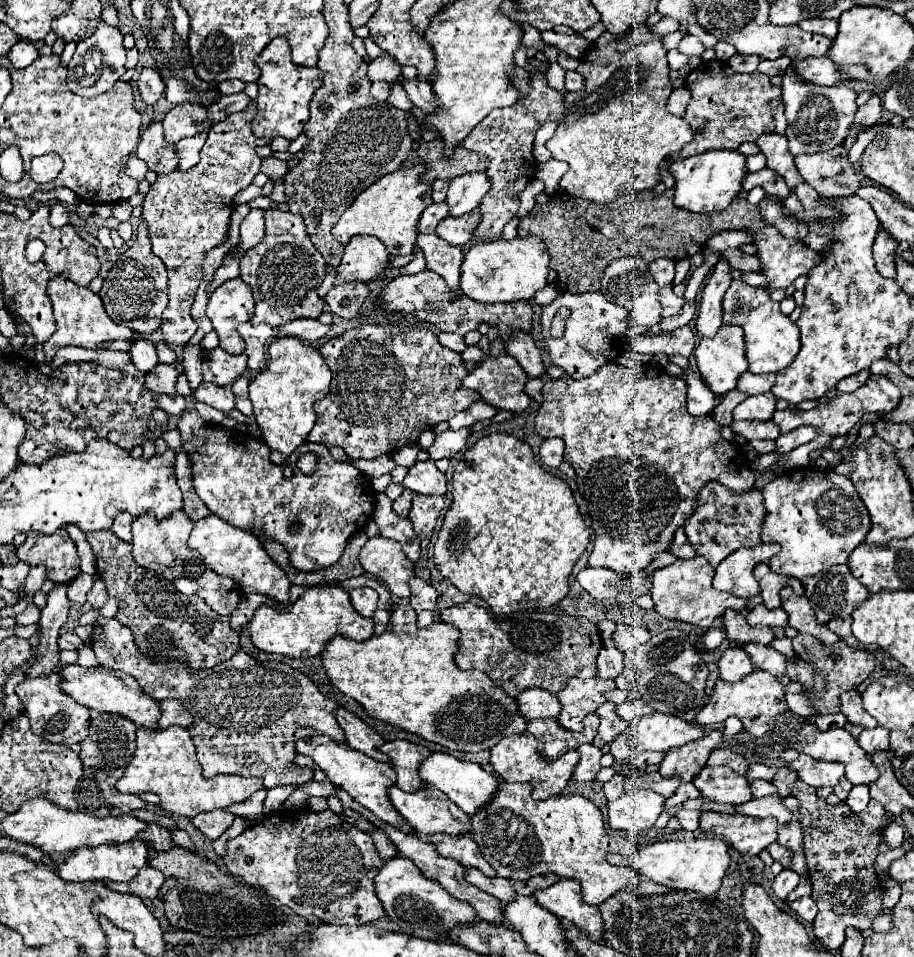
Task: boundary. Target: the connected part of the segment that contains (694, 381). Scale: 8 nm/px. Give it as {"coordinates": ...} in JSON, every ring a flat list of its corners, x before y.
{"coordinates":[[685,371,687,383,687,409,691,415,709,415,721,401,703,381,703,377,695,371]]}

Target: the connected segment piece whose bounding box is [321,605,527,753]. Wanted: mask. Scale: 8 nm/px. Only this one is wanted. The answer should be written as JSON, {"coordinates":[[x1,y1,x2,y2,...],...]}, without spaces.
{"coordinates":[[399,605,391,613,389,629,367,641,335,637,327,643,321,659,329,681,347,697,353,697,365,711,381,721,399,725,427,741,451,751,483,751,503,737,521,735,527,719,519,713,517,701,483,671,461,671,455,665,459,629,435,621,427,627,427,641,419,637,417,613,411,605]]}

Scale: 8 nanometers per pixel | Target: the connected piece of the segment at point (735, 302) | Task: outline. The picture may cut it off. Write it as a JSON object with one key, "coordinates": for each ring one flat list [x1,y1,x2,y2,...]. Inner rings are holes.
{"coordinates":[[737,271,733,273,733,281,731,281,731,287,727,289,725,297,727,295,741,297,741,299,725,299,725,311,729,311,729,313,725,313,725,323,741,325,745,331,745,357,749,361,747,371,759,375,759,373,777,373,777,371,789,367,801,347,799,329,787,315,783,315,779,311,779,303,771,301,767,291,743,283],[745,307,749,311,745,311],[743,311,745,311,745,315,743,315]]}

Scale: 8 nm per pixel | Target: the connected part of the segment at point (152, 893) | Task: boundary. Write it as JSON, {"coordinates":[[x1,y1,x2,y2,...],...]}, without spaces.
{"coordinates":[[145,865,139,871,139,877,127,881,127,883,115,883,115,881,103,881,107,887,121,891,121,893,131,893,131,895,139,895,141,899,155,899,161,885,163,885,163,873]]}

